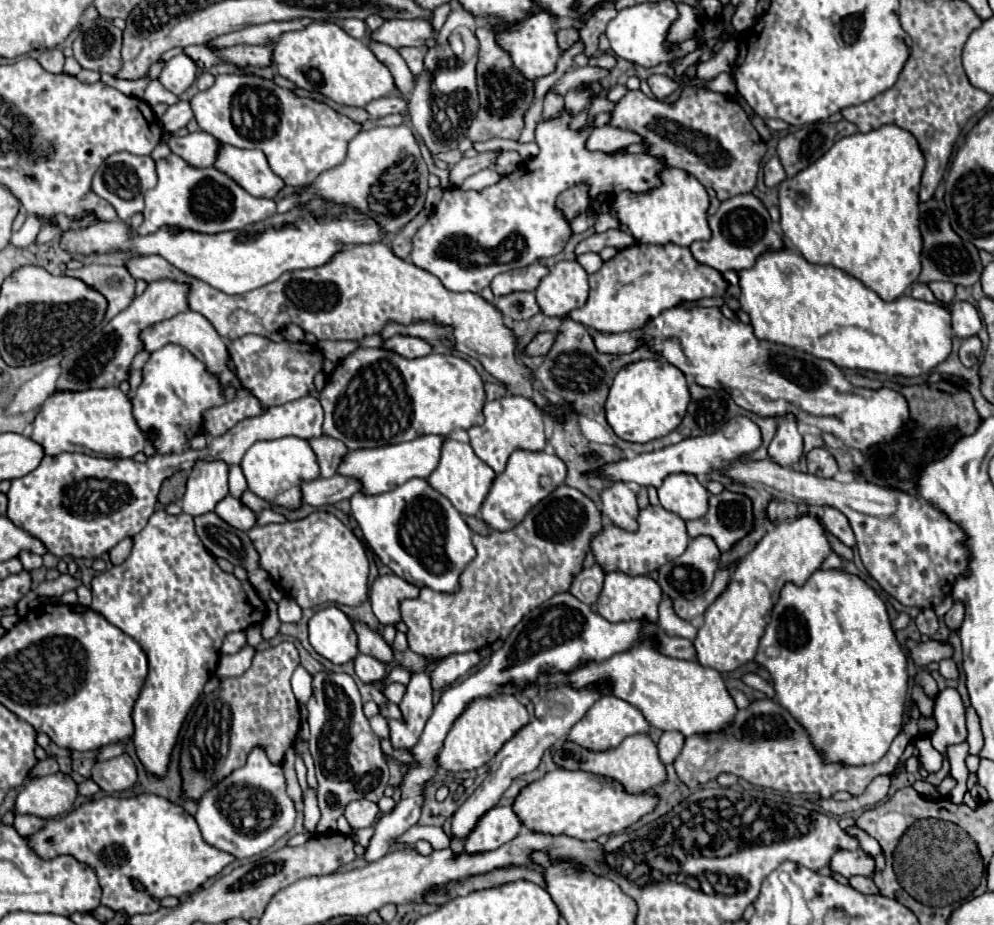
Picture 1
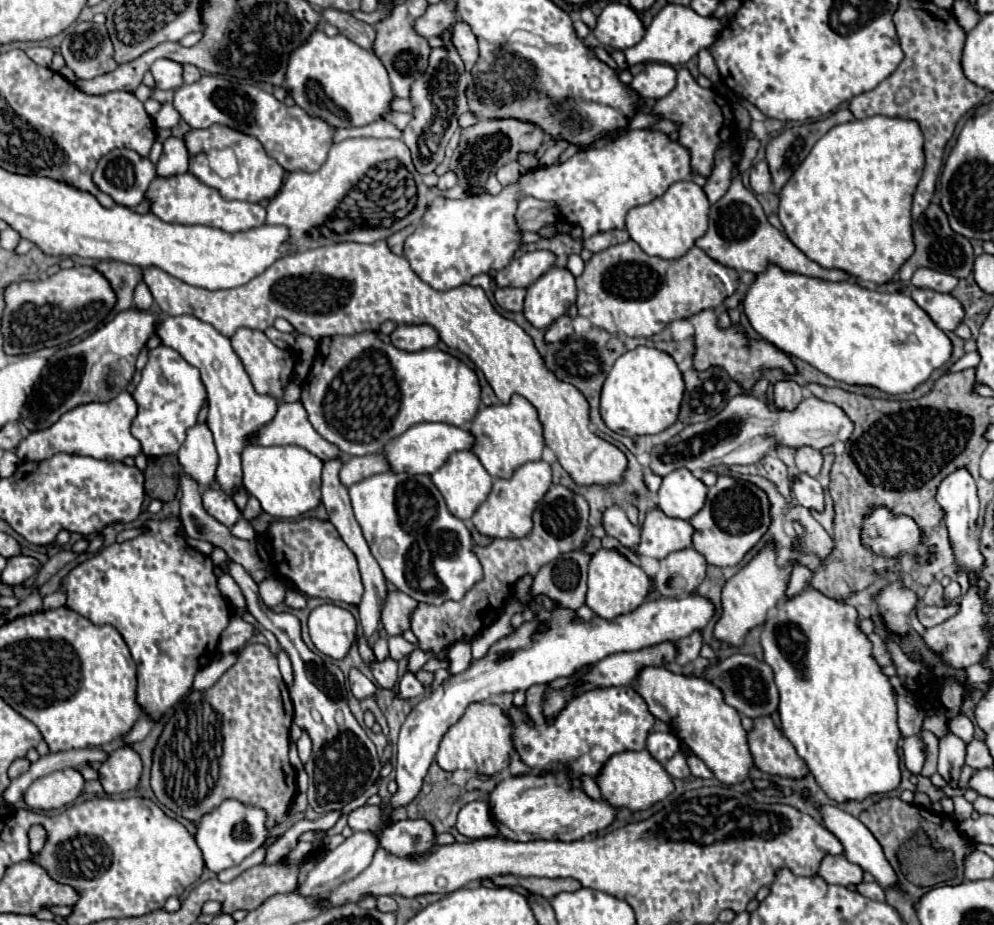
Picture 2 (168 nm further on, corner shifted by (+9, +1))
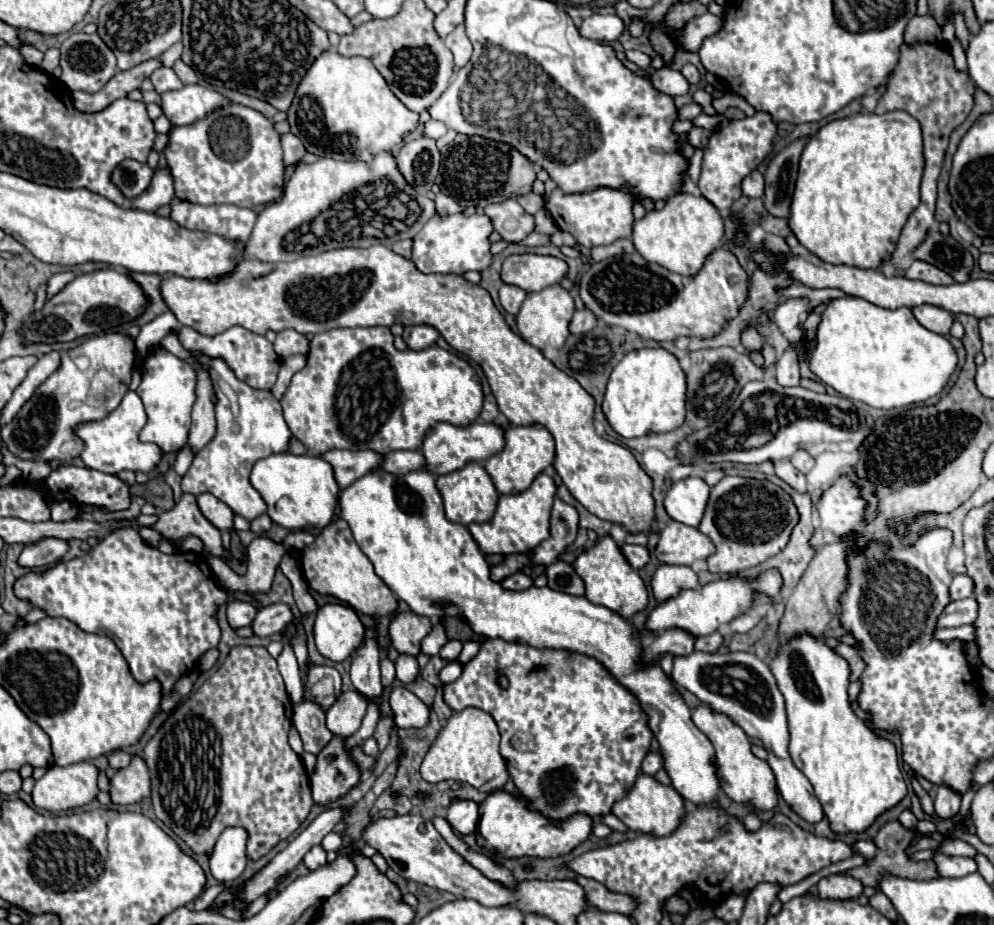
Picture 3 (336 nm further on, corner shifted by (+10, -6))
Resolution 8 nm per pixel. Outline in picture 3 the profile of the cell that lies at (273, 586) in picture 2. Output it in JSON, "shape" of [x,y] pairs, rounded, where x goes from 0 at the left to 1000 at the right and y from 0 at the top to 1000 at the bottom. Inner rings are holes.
{"shape":[[[257,579],[257,584],[248,590],[246,621],[236,621],[224,605],[218,605],[218,603],[210,603],[210,612],[214,621],[232,640],[269,642],[273,640],[273,629],[285,601],[287,601],[285,588],[277,584],[269,584],[269,579]]]}

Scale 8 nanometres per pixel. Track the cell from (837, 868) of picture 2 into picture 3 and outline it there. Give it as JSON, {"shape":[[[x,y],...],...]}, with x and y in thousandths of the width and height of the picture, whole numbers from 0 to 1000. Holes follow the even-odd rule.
{"shape":[[[836,945],[824,951],[824,969],[834,973],[854,973],[868,964],[868,956],[854,945]]]}

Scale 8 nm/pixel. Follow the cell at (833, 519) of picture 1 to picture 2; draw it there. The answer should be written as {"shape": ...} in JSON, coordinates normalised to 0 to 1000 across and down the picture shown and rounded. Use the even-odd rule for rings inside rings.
{"shape":[[[803,511],[799,516],[797,522],[797,535],[801,537],[801,542],[813,550],[821,550],[827,552],[829,550],[829,531],[827,524],[823,522],[823,518],[811,514],[811,511]]]}

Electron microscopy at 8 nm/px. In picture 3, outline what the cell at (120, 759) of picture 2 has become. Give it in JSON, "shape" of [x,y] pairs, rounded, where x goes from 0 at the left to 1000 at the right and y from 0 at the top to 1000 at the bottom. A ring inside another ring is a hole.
{"shape":[[[140,815],[132,819],[128,830],[116,835],[110,858],[114,869],[136,869],[150,861],[150,832]]]}

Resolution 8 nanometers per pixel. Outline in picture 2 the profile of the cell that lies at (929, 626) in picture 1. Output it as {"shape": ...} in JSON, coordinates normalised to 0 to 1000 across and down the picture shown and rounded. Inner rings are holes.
{"shape":[[[954,652],[948,656],[926,656],[924,669],[930,678],[940,678],[940,676],[960,667],[960,663],[964,663],[964,658],[966,658],[966,654],[962,654],[962,652]]]}

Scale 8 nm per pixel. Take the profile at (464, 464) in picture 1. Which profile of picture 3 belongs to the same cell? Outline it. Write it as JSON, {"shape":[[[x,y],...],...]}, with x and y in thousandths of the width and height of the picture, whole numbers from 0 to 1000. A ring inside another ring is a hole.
{"shape":[[[472,499],[468,506],[464,506],[460,510],[442,515],[440,517],[440,530],[446,538],[450,562],[454,562],[458,566],[466,566],[466,569],[470,569],[474,564],[492,562],[498,554],[498,545],[502,538],[502,532],[498,530],[492,512],[488,510],[486,502],[482,502],[482,499]]]}

